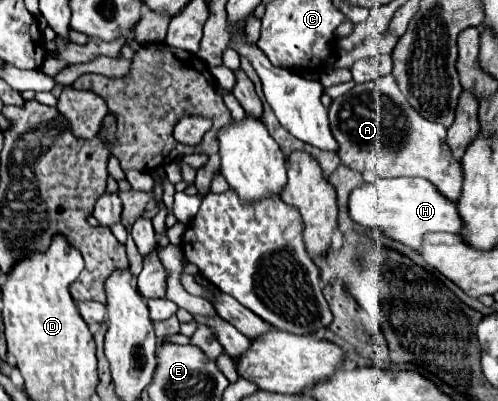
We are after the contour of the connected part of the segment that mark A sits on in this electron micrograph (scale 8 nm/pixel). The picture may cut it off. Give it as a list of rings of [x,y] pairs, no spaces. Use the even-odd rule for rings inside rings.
[[[391,74],[353,86],[347,94],[335,98],[329,108],[329,124],[333,138],[339,144],[339,158],[347,168],[361,174],[373,174],[375,178],[421,176],[433,182],[449,200],[459,200],[463,170],[445,142],[447,128],[429,122],[415,112],[399,92]]]

